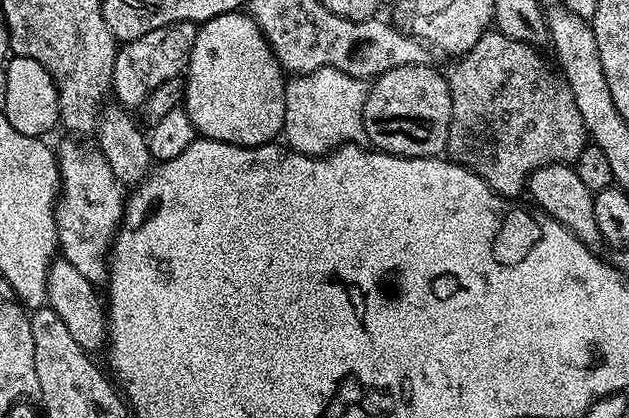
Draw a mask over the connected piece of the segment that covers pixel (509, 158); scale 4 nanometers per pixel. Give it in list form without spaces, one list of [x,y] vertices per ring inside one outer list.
[[[488,30],[449,72],[453,118],[449,126],[446,155],[461,166],[473,170],[497,194],[518,197],[527,187],[527,180],[541,166],[574,165],[575,159],[589,142],[587,127],[573,102],[567,81],[551,76],[538,47],[517,42],[498,30]]]

